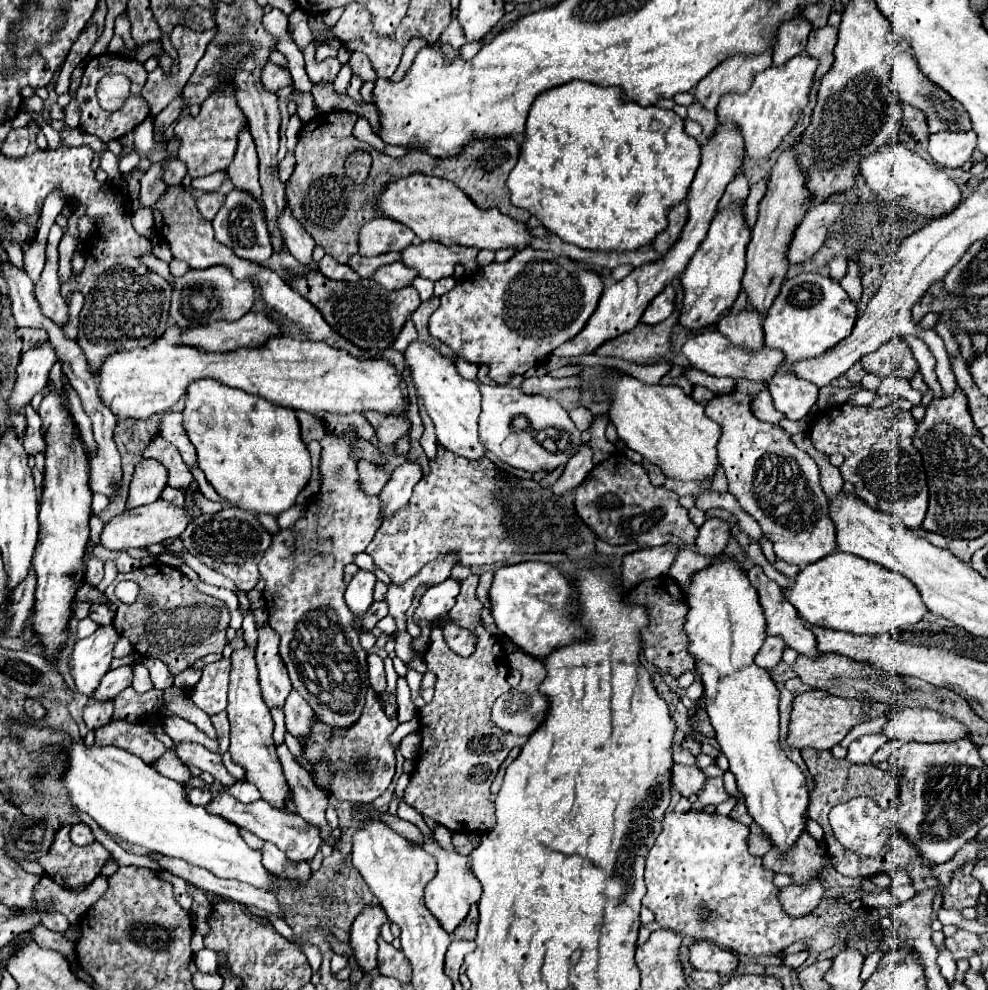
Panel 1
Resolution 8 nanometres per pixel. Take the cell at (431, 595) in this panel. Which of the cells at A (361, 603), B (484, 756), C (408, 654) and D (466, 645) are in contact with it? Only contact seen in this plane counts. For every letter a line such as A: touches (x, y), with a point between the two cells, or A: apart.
A: apart
B: touches (456, 597)
C: touches (416, 650)
D: touches (437, 617)

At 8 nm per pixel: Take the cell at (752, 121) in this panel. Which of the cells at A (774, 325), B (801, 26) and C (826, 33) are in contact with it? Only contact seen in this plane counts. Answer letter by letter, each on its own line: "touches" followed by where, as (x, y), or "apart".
A: apart
B: touches (788, 60)
C: touches (816, 59)

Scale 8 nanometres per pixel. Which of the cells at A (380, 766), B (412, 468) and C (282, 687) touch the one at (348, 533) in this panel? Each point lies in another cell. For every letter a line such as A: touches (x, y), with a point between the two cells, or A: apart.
A: touches (352, 724)
B: touches (382, 505)
C: touches (280, 656)

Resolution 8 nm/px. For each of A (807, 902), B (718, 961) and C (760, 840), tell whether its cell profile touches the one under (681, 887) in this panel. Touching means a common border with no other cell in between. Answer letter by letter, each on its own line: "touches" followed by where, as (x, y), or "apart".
A: touches (791, 915)
B: touches (711, 941)
C: touches (747, 845)

